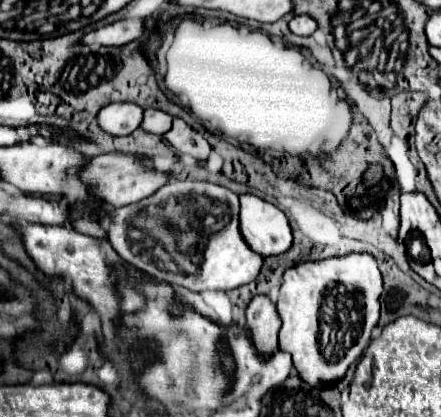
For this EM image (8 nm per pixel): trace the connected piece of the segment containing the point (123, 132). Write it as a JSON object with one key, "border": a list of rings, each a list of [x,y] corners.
{"border":[[[113,102],[101,108],[97,122],[99,126],[113,136],[129,136],[141,126],[143,108],[131,102]]]}

